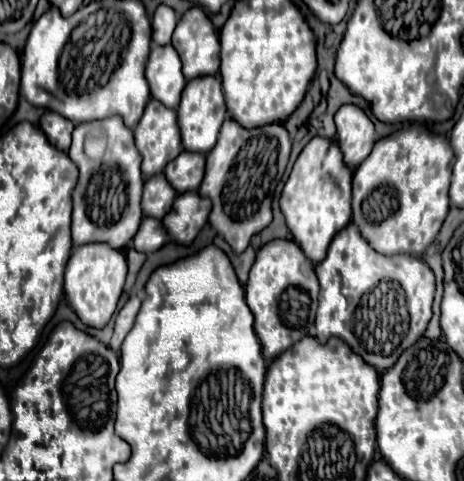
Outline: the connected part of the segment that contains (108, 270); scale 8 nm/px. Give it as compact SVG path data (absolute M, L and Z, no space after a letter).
M85 244L73 250L65 268L65 296L85 326L103 328L111 320L125 286L125 276L127 260L121 250L109 244Z

